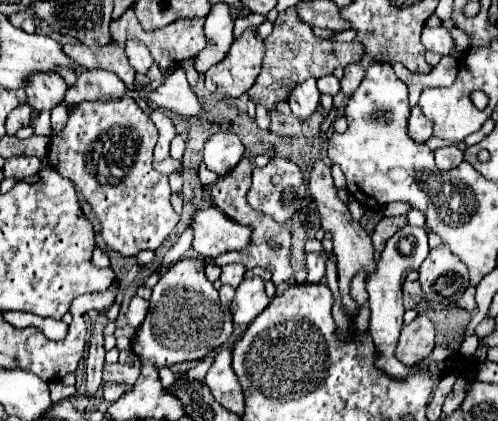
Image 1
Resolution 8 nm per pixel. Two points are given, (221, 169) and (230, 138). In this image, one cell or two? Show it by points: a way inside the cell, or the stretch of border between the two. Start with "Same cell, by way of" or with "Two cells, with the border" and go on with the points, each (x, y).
Same cell, by way of (218, 150)

